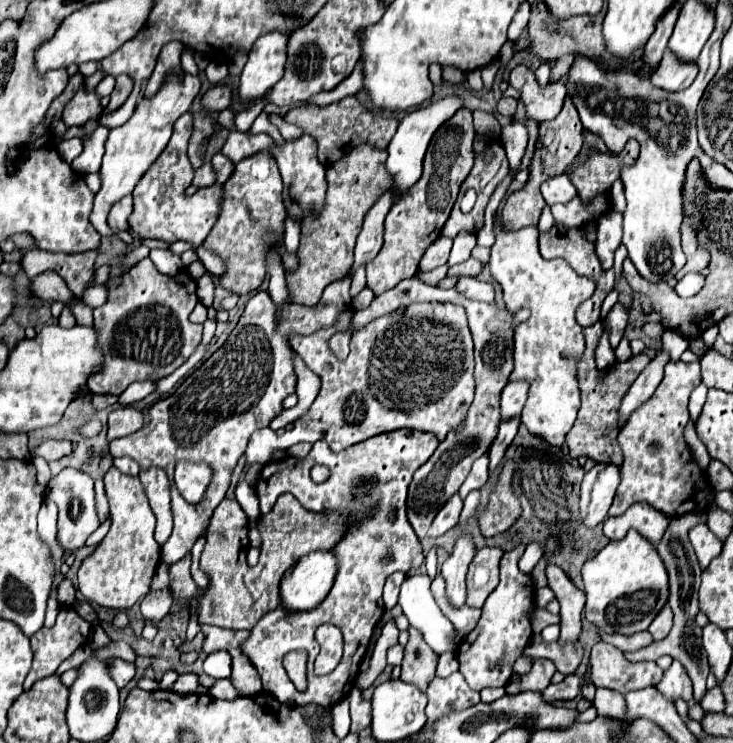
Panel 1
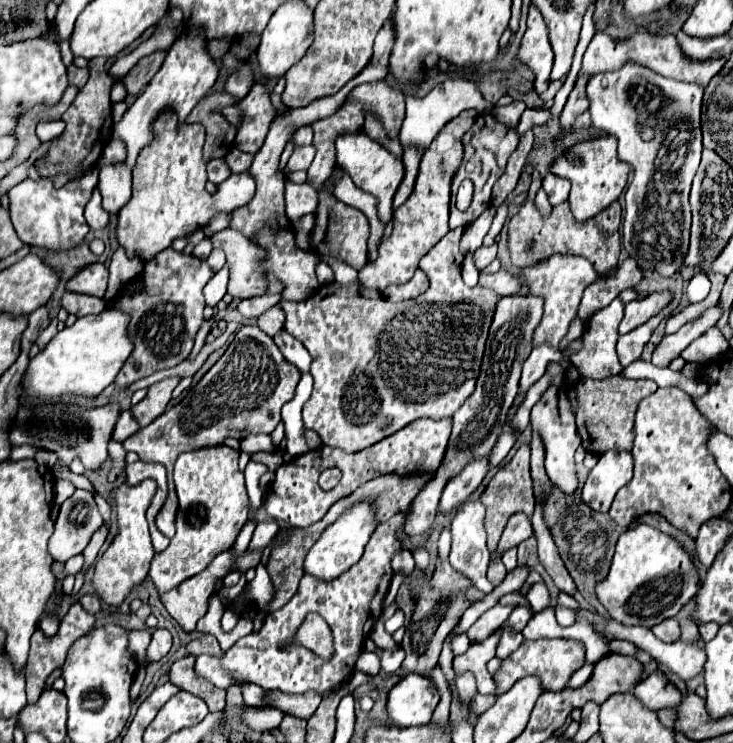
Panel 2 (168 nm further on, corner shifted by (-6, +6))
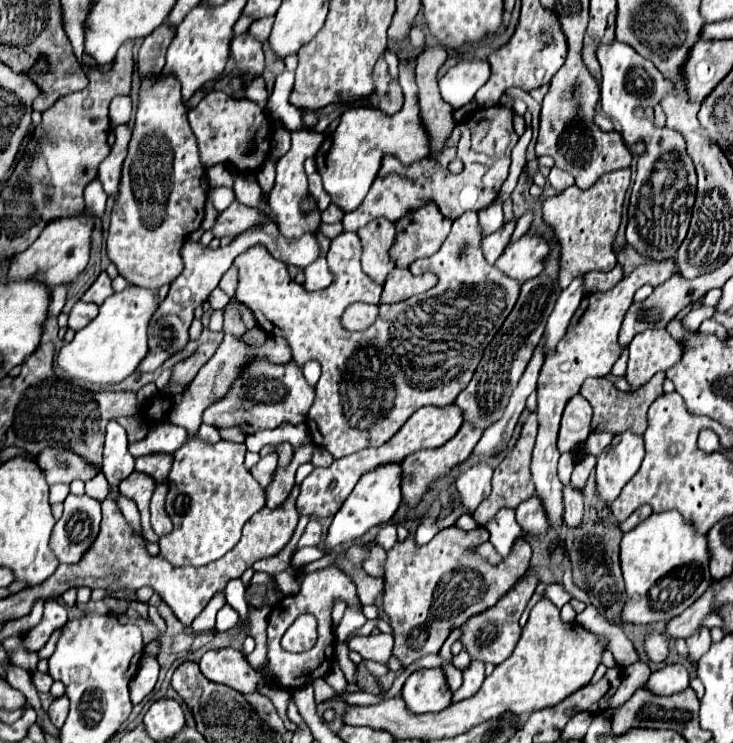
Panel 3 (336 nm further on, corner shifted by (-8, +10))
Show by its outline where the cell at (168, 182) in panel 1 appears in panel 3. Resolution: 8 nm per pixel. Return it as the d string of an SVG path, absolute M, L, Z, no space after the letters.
M174 77L144 79L134 121L134 133L122 169L122 189L112 211L110 235L106 241L108 257L118 267L120 275L126 277L130 283L148 289L160 289L164 285L170 285L184 269L180 257L180 247L184 245L184 239L202 225L206 195L206 167L200 159L198 139L188 123L188 111L180 97L180 83Z

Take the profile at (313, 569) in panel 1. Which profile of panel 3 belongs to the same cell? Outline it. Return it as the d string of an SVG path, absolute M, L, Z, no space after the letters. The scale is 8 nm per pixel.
M398 463L382 465L382 467L366 473L358 481L354 491L348 495L348 499L344 501L340 511L334 515L330 529L324 537L324 551L332 551L338 545L352 543L352 541L360 539L372 527L388 523L392 519L392 515L396 513L400 501L402 501L402 495L400 495L400 465Z

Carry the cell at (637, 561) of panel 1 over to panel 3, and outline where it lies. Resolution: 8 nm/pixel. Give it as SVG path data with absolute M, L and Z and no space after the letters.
M652 513L632 531L622 535L620 563L626 583L626 603L622 621L628 623L668 623L688 609L708 587L708 543L696 535L694 525L682 519L680 513Z

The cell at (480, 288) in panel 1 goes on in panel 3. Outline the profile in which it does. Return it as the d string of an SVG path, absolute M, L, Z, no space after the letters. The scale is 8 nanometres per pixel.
M522 235L518 243L510 245L494 263L504 275L524 283L540 275L544 267L544 259L548 255L548 245L540 239L540 235Z

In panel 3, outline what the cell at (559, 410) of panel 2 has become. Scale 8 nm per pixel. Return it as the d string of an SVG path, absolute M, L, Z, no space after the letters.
M568 483L568 485L564 485L562 493L564 493L564 523L574 527L582 521L582 513L584 513L582 491L578 487L574 487L572 483Z

